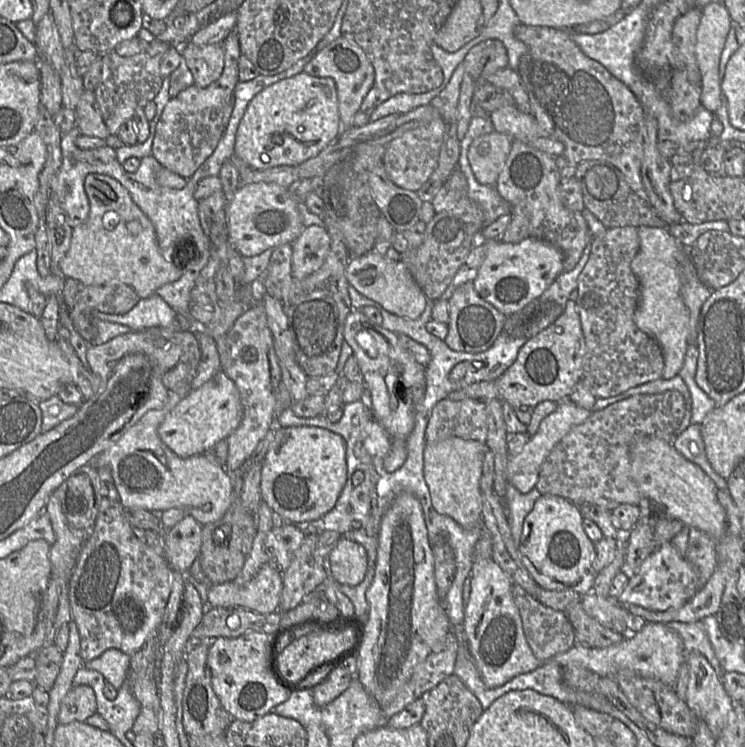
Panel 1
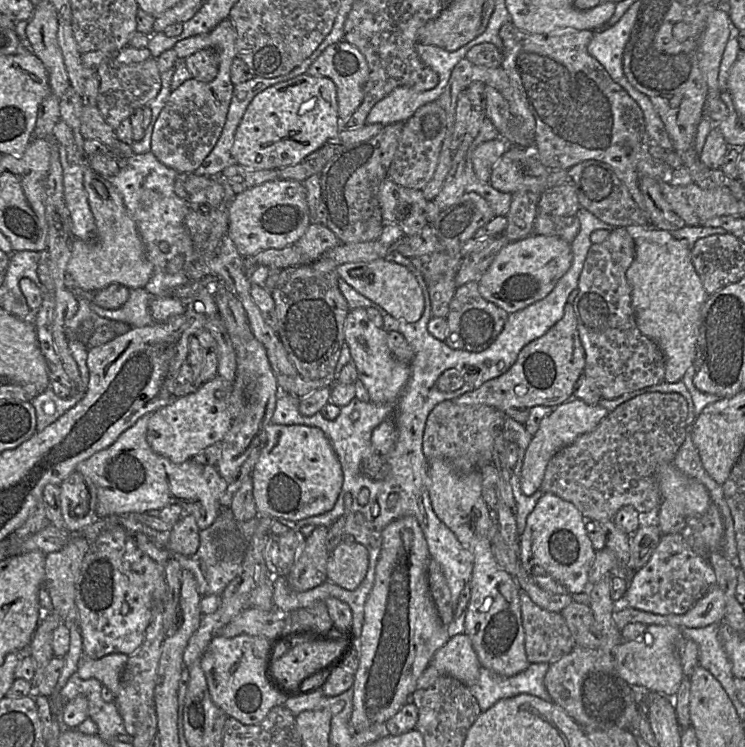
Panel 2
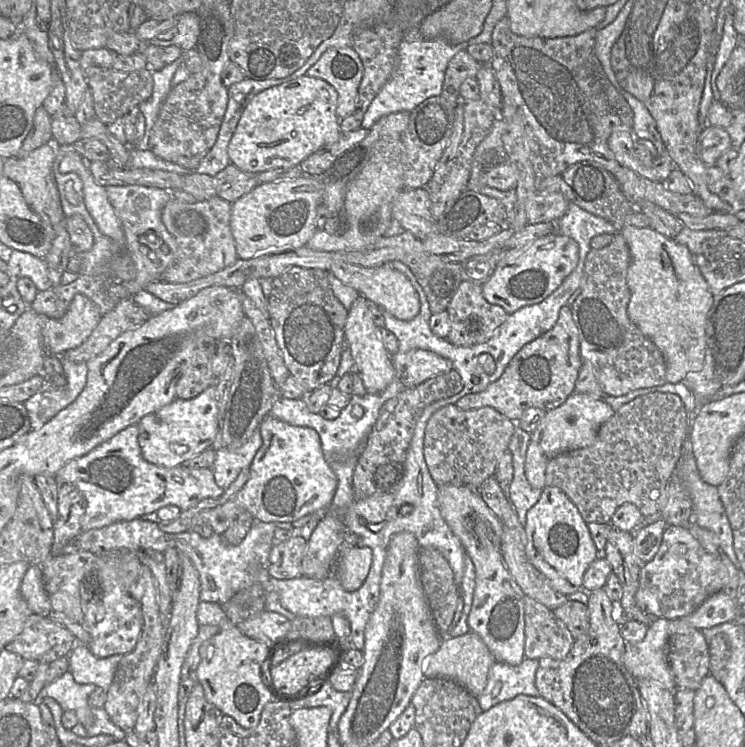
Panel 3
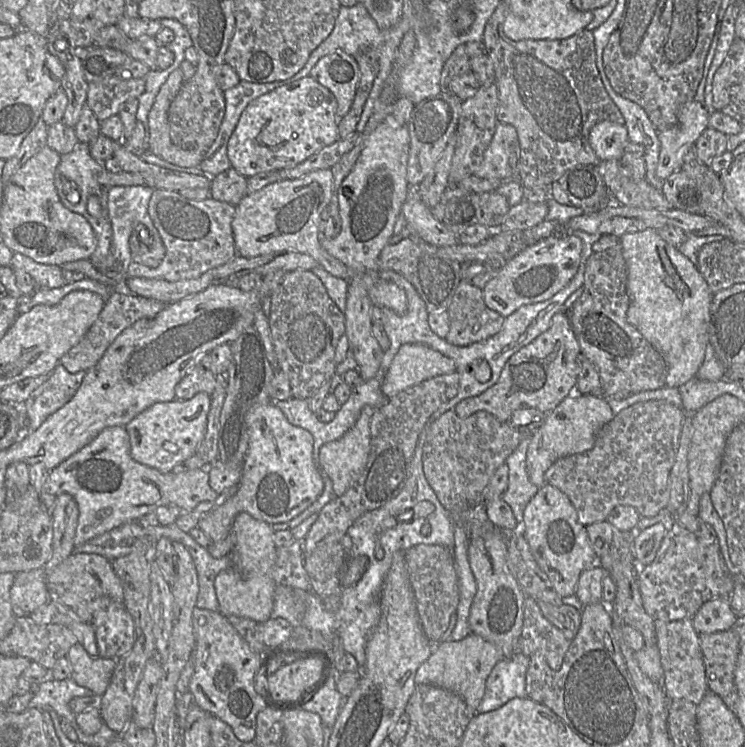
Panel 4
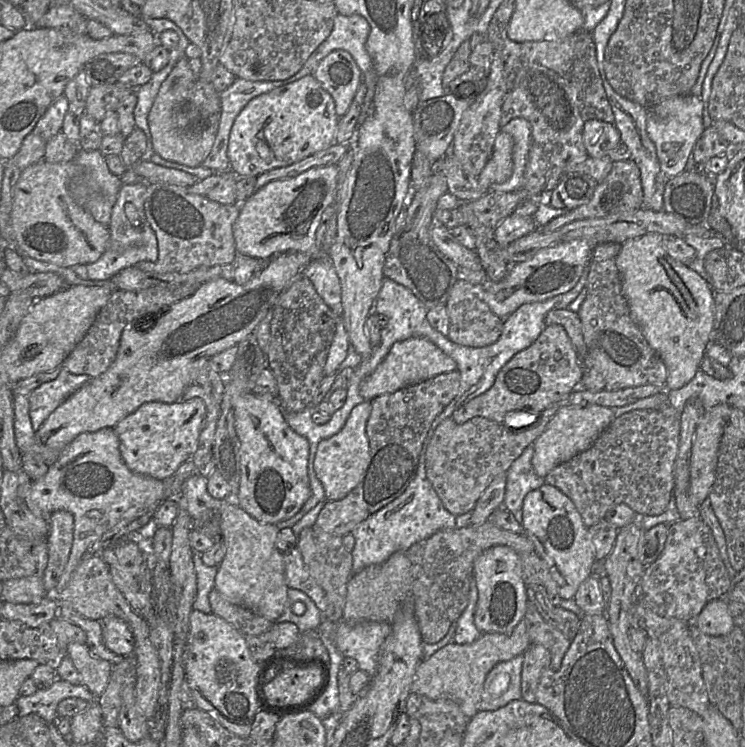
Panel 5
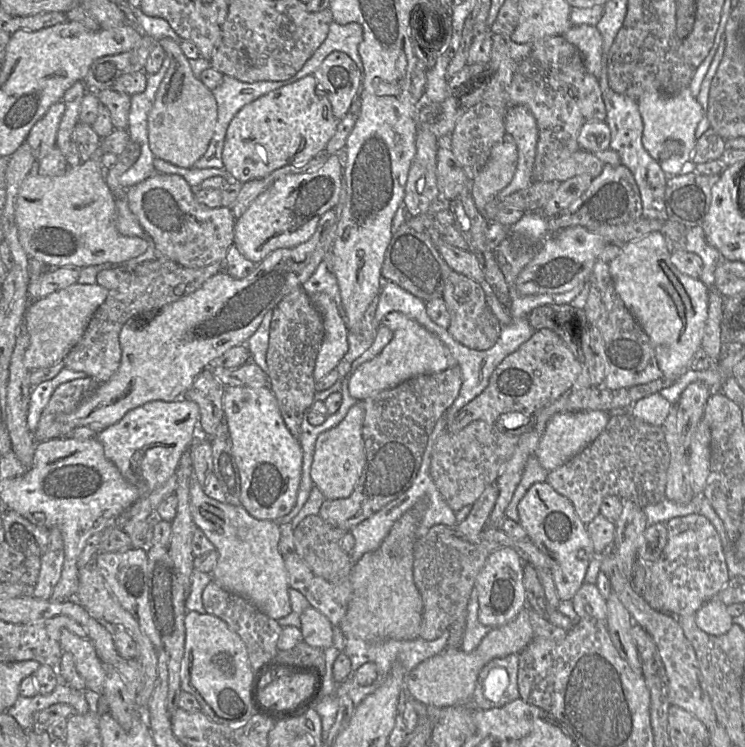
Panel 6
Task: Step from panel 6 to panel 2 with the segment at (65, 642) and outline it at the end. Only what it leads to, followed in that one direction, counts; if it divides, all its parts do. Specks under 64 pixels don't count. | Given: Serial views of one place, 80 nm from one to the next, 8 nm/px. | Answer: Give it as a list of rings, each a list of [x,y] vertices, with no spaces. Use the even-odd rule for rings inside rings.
[[[111,653],[102,658],[92,659],[85,654],[78,662],[76,673],[82,679],[95,678],[114,694],[119,689],[120,676],[129,655]]]

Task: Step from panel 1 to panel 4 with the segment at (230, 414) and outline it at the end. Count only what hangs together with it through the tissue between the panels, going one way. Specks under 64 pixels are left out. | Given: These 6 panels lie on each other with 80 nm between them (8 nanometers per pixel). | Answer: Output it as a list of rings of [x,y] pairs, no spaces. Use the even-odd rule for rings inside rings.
[[[195,394],[189,400],[157,402],[135,416],[124,427],[130,439],[130,455],[140,464],[169,473],[179,463],[195,455],[206,431],[211,395]]]

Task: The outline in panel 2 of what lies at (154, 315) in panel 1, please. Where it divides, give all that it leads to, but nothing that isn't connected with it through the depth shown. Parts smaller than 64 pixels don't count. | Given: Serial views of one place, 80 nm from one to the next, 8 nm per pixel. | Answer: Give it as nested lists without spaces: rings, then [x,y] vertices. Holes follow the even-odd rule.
[[[143,288],[129,289],[129,298],[120,308],[109,310],[94,303],[90,303],[89,307],[102,318],[124,322],[131,328],[144,327],[155,323],[149,309],[152,297],[153,295]]]

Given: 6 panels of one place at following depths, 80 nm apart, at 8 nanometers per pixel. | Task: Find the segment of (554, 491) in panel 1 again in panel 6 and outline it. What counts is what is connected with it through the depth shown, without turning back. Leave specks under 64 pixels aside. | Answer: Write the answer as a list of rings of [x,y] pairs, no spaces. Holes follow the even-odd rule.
[[[630,413],[614,414],[601,434],[562,466],[550,471],[546,482],[568,498],[579,519],[589,524],[607,496],[629,499],[641,508],[666,498],[670,453],[662,426],[648,424]]]

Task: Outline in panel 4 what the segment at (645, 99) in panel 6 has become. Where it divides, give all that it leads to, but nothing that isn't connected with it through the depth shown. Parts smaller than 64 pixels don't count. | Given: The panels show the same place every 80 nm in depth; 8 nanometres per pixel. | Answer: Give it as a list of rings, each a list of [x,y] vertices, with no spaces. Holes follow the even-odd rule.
[[[693,100],[680,108],[674,126],[658,131],[660,153],[657,178],[665,181],[671,174],[682,171],[685,154],[708,127],[708,122],[709,113],[705,105]]]

